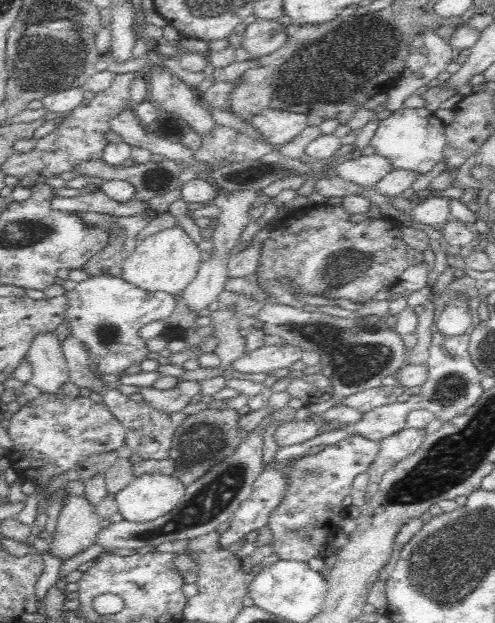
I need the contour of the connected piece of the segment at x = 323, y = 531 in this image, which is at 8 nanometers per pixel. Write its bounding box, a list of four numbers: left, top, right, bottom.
[263,434,383,565]

